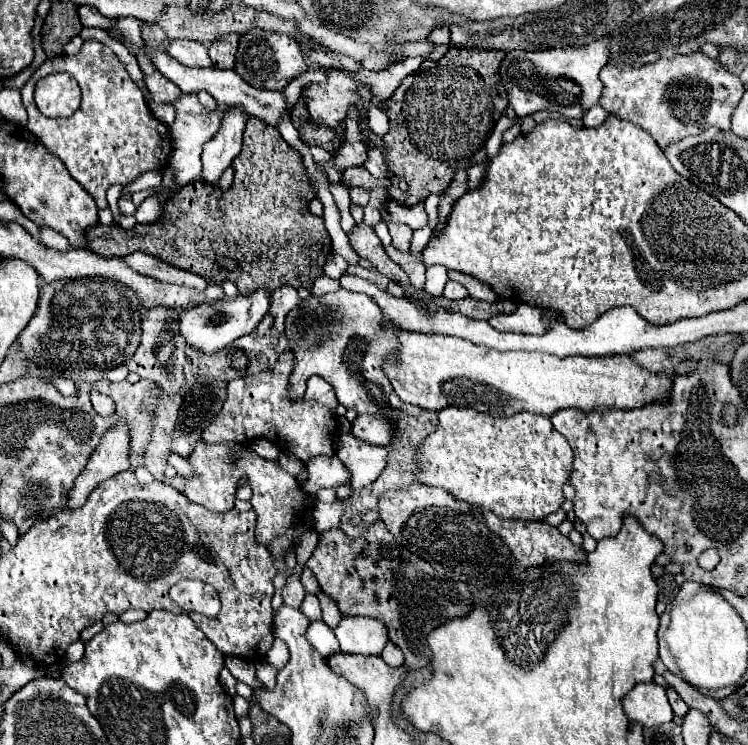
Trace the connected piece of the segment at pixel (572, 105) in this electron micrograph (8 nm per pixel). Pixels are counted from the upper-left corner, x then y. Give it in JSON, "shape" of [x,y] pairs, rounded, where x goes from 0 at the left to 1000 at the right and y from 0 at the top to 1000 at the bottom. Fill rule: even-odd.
{"shape":[[[806,48],[798,56],[779,62],[779,64],[737,64],[737,67],[726,67],[726,70],[680,70],[675,75],[675,81],[670,83],[667,99],[672,107],[672,115],[680,123],[680,140],[689,148],[689,153],[694,158],[702,158],[713,150],[721,148],[737,148],[737,150],[747,150],[755,158],[779,158],[779,153],[801,140],[803,123],[806,123],[806,110],[801,107],[801,94],[806,91],[806,86],[811,86],[814,78],[814,54]]]}

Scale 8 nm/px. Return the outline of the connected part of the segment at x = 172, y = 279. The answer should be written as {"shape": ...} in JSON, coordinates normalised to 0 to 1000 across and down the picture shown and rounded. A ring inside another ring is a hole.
{"shape":[[[178,338],[170,346],[164,346],[167,354],[172,360],[178,360],[180,365],[189,365],[191,370],[202,370],[207,376],[215,379],[226,379],[226,381],[242,381],[242,384],[253,384],[253,387],[271,387],[277,384],[277,379],[269,370],[261,370],[255,365],[245,365],[237,362],[231,357],[223,357],[215,346],[207,346],[202,341],[191,341],[191,338]]]}

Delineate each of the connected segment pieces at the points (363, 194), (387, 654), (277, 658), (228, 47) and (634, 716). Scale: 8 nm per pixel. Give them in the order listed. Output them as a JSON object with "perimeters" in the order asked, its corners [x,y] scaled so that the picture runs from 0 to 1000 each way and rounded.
{"perimeters":[[[[469,252],[469,274],[480,274],[480,277],[491,277],[493,274],[493,255],[488,252]]],[[[523,862],[515,867],[515,872],[512,872],[512,886],[520,891],[520,894],[525,894],[525,897],[533,897],[533,894],[539,894],[539,878],[533,875],[533,870],[528,870]]],[[[368,856],[368,862],[365,862],[365,867],[362,867],[362,872],[357,875],[357,889],[362,891],[362,894],[368,894],[370,899],[376,899],[378,897],[378,891],[384,889],[384,881],[386,881],[386,875],[384,875],[384,867],[378,864],[378,859],[373,859],[373,856]]],[[[303,46],[279,62],[279,78],[287,91],[311,91],[320,46]]],[[[876,915],[852,918],[833,937],[833,950],[841,966],[857,972],[860,977],[876,977],[889,969],[897,969],[900,964],[894,940],[889,934],[889,923],[878,921]]]]}

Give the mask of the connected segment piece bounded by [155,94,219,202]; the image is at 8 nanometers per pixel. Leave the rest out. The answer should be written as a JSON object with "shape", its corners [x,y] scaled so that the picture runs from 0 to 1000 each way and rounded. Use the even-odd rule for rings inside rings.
{"shape":[[[242,126],[234,137],[234,164],[229,169],[229,185],[231,185],[231,201],[226,209],[226,226],[229,234],[234,236],[234,252],[223,255],[223,252],[213,252],[207,258],[207,263],[213,266],[213,271],[226,268],[231,260],[239,258],[239,252],[245,252],[247,247],[258,244],[266,239],[266,207],[269,207],[269,196],[282,188],[282,183],[287,183],[287,177],[293,174],[293,148],[290,150],[277,150],[274,145],[269,145],[269,140],[263,137],[263,126]]]}

